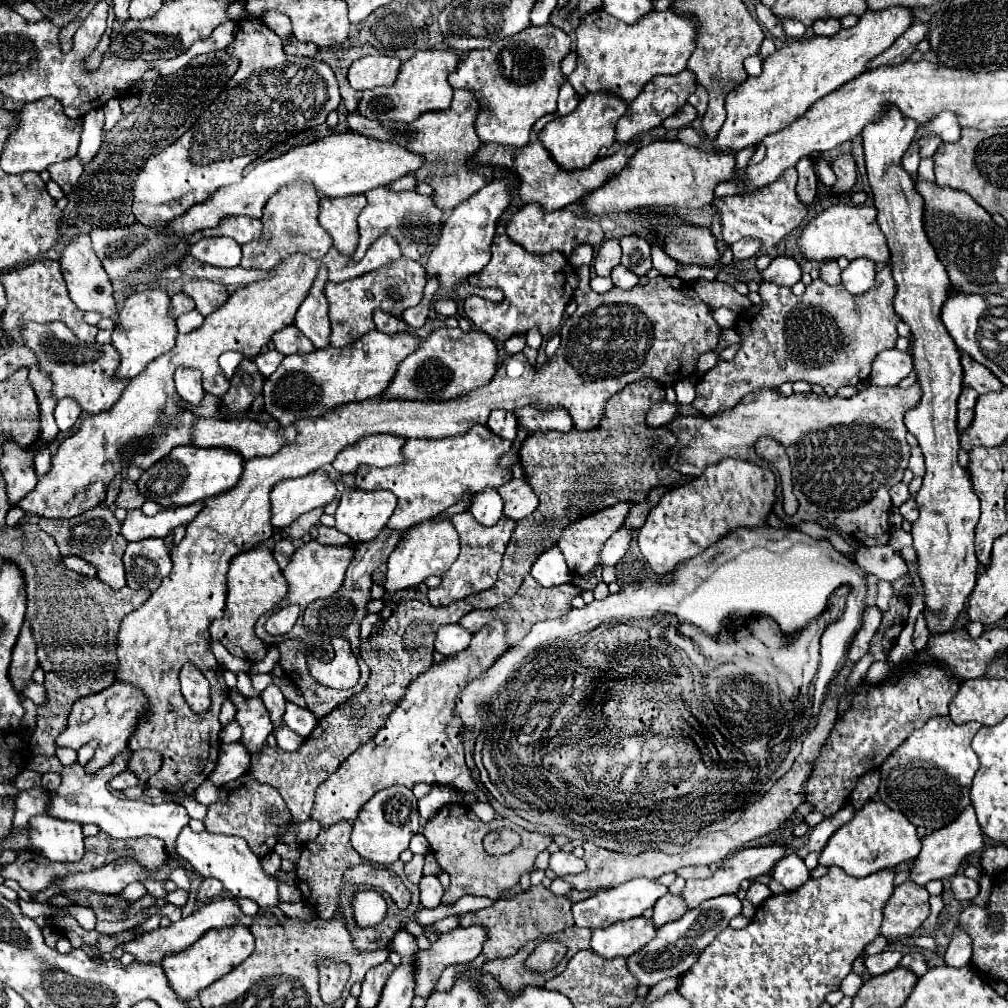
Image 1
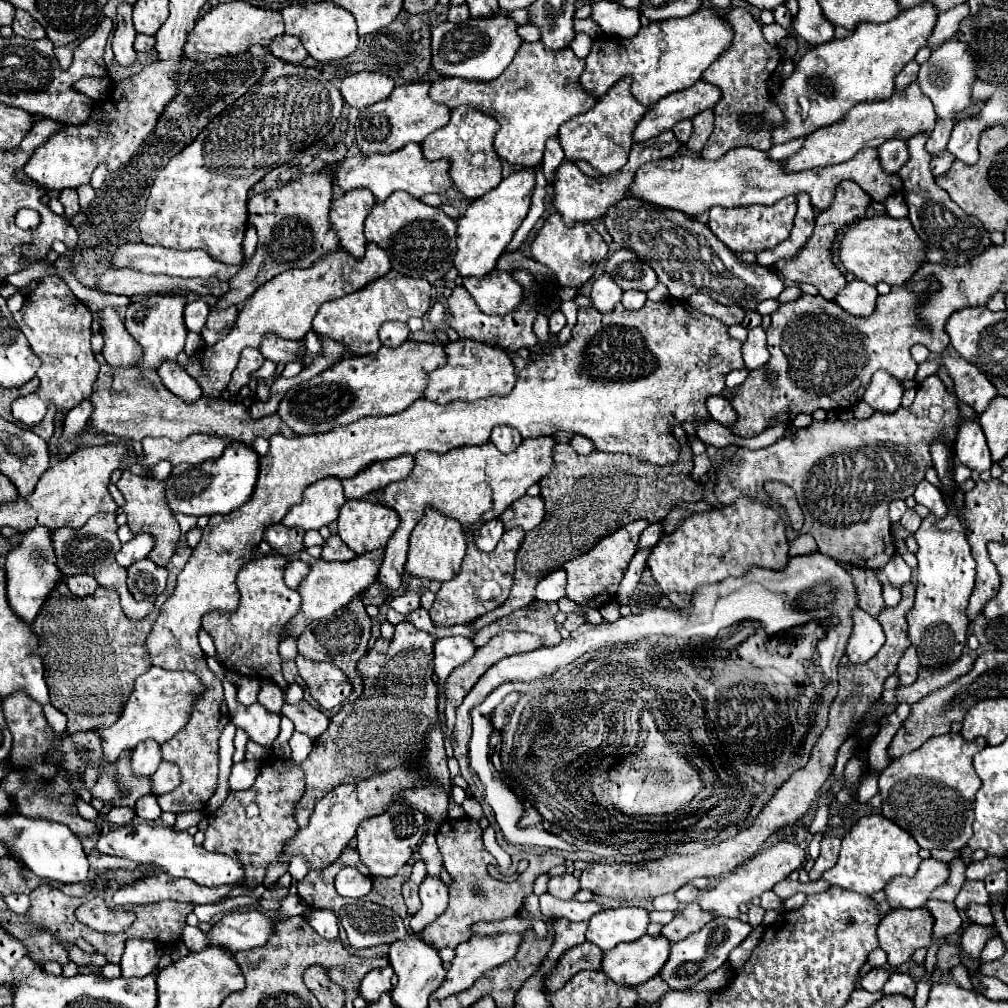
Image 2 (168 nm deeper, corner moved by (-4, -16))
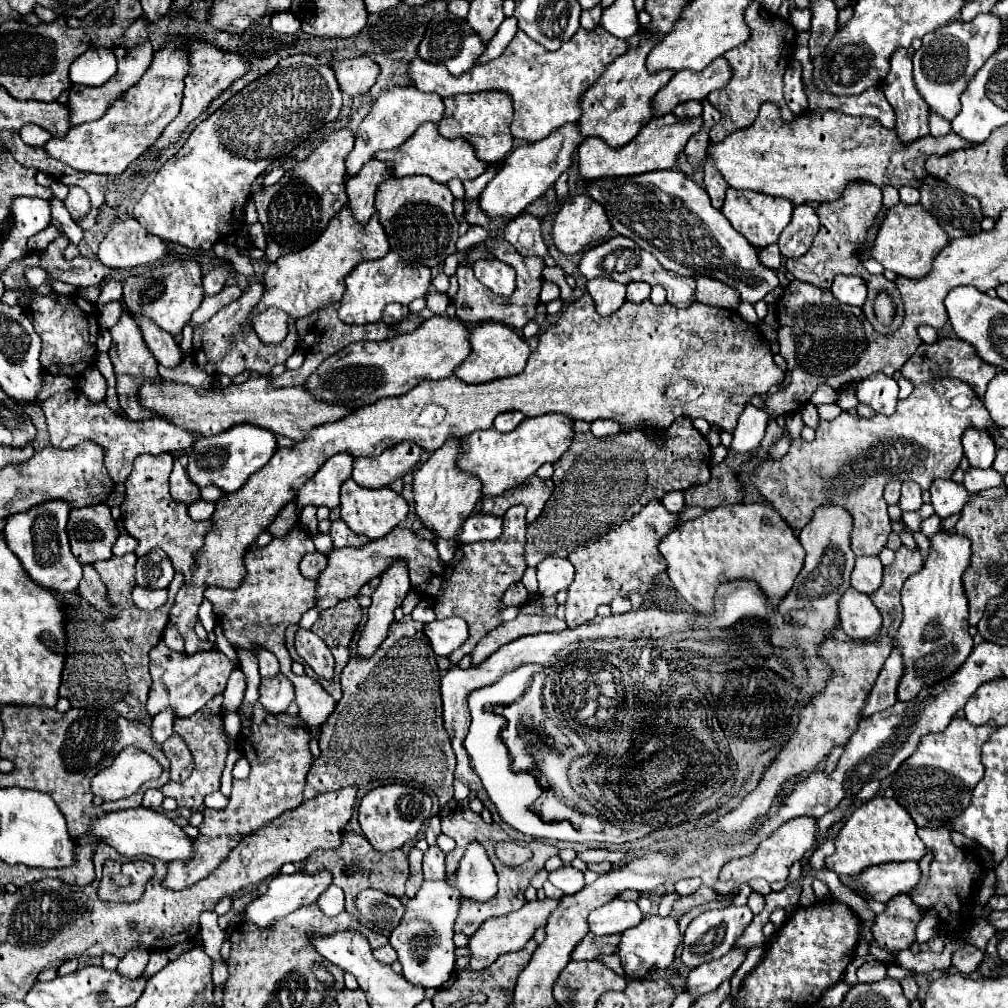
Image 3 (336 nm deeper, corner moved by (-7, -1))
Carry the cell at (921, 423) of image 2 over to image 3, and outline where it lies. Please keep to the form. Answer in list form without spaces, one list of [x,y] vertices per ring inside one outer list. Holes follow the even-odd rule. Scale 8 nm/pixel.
[[[942,377],[934,383],[922,383],[914,387],[908,399],[898,401],[898,407],[892,415],[876,413],[870,419],[864,419],[860,415],[850,415],[844,411],[832,421],[820,419],[814,441],[794,439],[790,451],[782,459],[774,461],[772,457],[764,457],[754,467],[748,479],[750,485],[764,499],[768,499],[772,507],[788,521],[788,525],[792,525],[792,529],[802,529],[812,519],[816,507],[838,505],[846,509],[854,519],[854,529],[850,533],[852,551],[856,555],[878,555],[886,547],[888,535],[892,533],[890,517],[886,511],[888,505],[882,497],[882,491],[888,481],[916,481],[926,491],[930,489],[934,479],[950,479],[962,459],[962,433],[968,427],[988,429],[988,425],[992,425],[990,415],[982,401],[976,397],[976,393],[970,389],[970,385],[954,377]]]

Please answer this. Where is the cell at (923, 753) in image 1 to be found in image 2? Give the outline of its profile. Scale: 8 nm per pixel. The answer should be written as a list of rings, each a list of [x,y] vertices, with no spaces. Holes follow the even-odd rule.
[[[949,732],[929,738],[921,748],[895,758],[879,776],[879,794],[883,798],[881,812],[885,818],[893,820],[897,826],[907,830],[921,848],[925,850],[961,850],[967,846],[973,824],[973,800],[981,786],[981,780],[973,768],[973,756],[987,746],[985,738],[967,742],[961,734]]]

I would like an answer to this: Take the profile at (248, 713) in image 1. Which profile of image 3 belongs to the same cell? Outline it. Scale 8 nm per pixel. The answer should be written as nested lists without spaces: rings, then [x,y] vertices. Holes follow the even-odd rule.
[[[280,673],[280,677],[262,679],[258,701],[270,715],[278,717],[278,715],[286,713],[292,699],[294,699],[294,687],[282,673]]]

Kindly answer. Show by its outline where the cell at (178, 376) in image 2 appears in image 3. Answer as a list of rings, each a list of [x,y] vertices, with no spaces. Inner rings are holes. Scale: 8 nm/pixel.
[[[136,319],[136,321],[140,325],[144,341],[146,341],[148,349],[152,349],[156,361],[168,369],[178,367],[182,363],[182,349],[174,341],[174,337],[148,319]]]

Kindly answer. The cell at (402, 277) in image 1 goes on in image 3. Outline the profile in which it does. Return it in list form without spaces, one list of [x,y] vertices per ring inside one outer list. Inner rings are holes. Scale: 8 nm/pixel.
[[[388,253],[382,259],[376,261],[364,261],[352,269],[352,273],[346,277],[346,291],[340,299],[338,315],[348,325],[364,325],[364,323],[378,323],[382,319],[382,311],[388,303],[402,303],[410,305],[414,299],[424,297],[432,285],[430,269],[424,265],[412,265],[406,261],[400,261],[396,253]]]

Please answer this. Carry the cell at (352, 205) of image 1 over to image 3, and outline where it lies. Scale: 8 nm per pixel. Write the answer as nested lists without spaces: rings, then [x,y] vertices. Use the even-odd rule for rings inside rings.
[[[368,161],[354,177],[346,181],[346,193],[348,193],[348,207],[352,209],[352,215],[356,217],[356,223],[366,225],[368,219],[374,213],[374,195],[378,185],[388,179],[388,165],[384,161]]]

